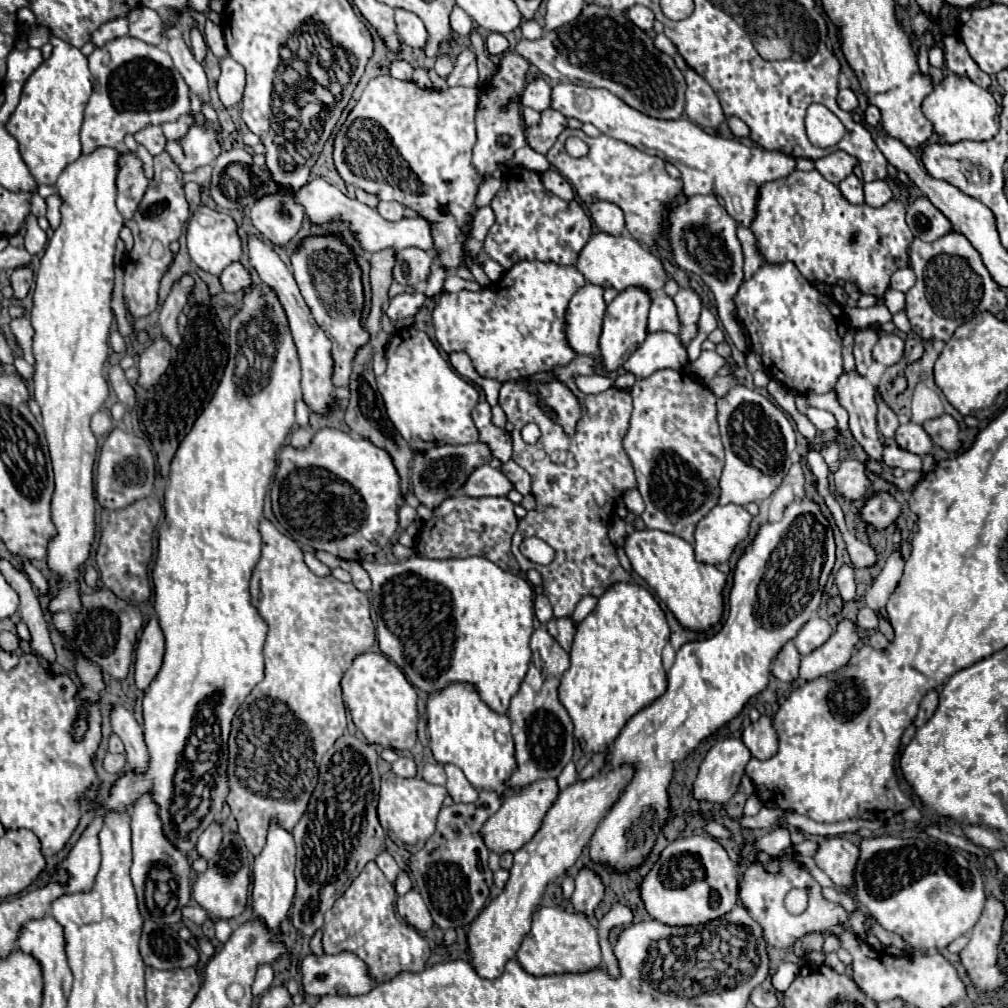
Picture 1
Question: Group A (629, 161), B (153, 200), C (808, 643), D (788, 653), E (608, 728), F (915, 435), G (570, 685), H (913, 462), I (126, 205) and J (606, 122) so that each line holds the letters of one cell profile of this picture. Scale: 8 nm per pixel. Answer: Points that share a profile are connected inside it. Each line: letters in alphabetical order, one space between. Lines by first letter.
A
B
C
D
E G
F
H
I
J

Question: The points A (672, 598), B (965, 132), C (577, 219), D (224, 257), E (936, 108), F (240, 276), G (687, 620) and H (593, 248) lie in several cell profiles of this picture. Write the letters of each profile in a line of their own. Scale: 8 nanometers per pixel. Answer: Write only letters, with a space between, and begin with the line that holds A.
A G
B E
C
D
F
H

